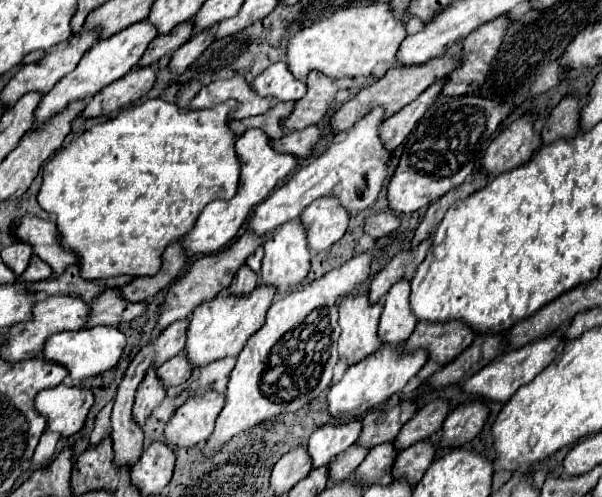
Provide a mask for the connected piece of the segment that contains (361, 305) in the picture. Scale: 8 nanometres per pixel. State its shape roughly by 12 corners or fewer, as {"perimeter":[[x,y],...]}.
{"perimeter":[[366,294],[340,300],[338,352],[348,364],[382,346],[382,302]]}

